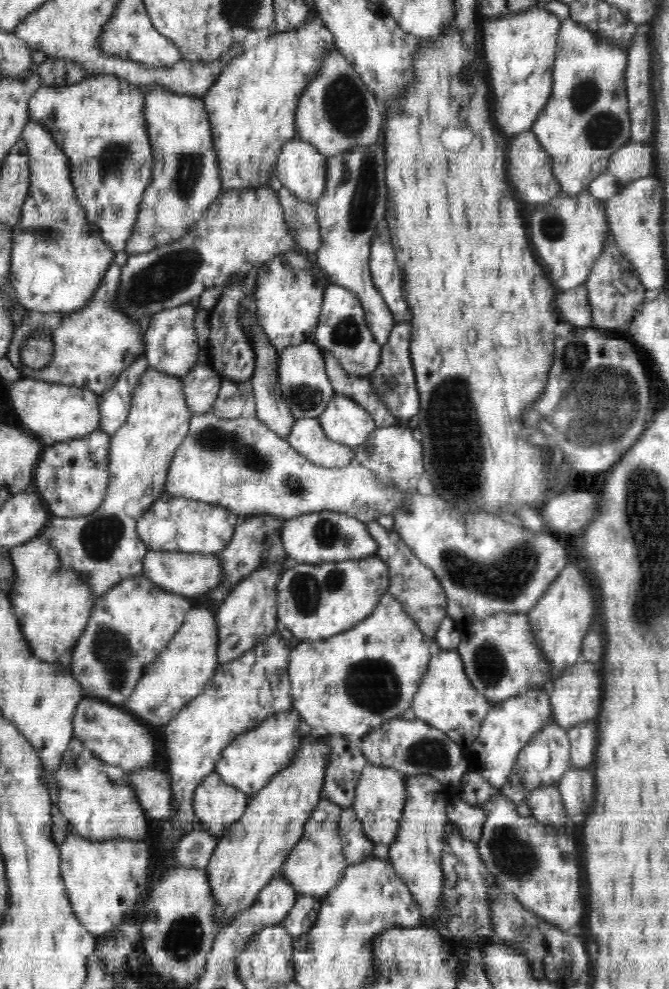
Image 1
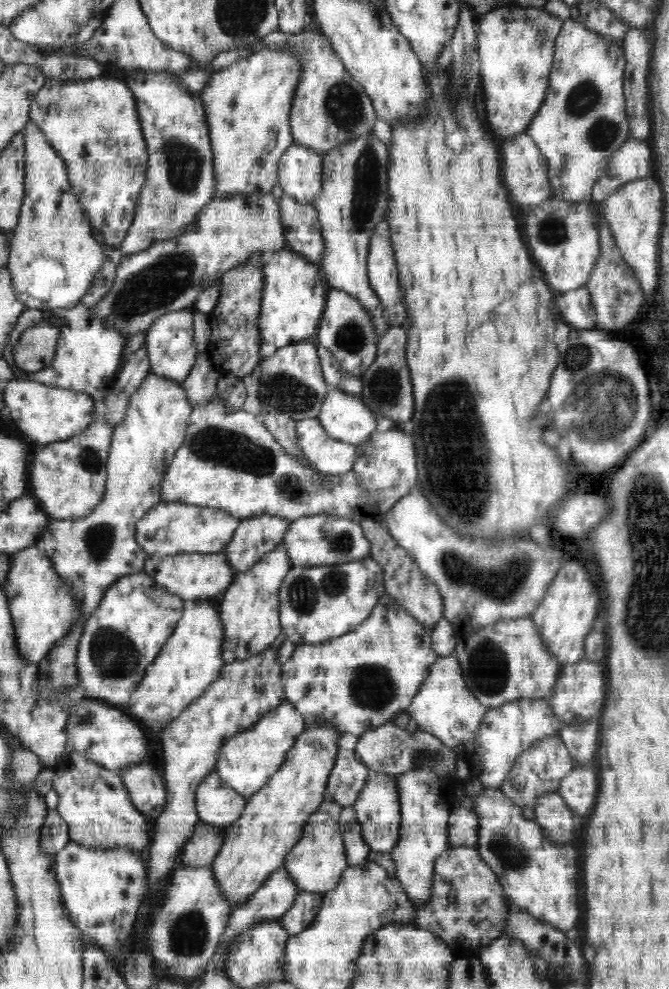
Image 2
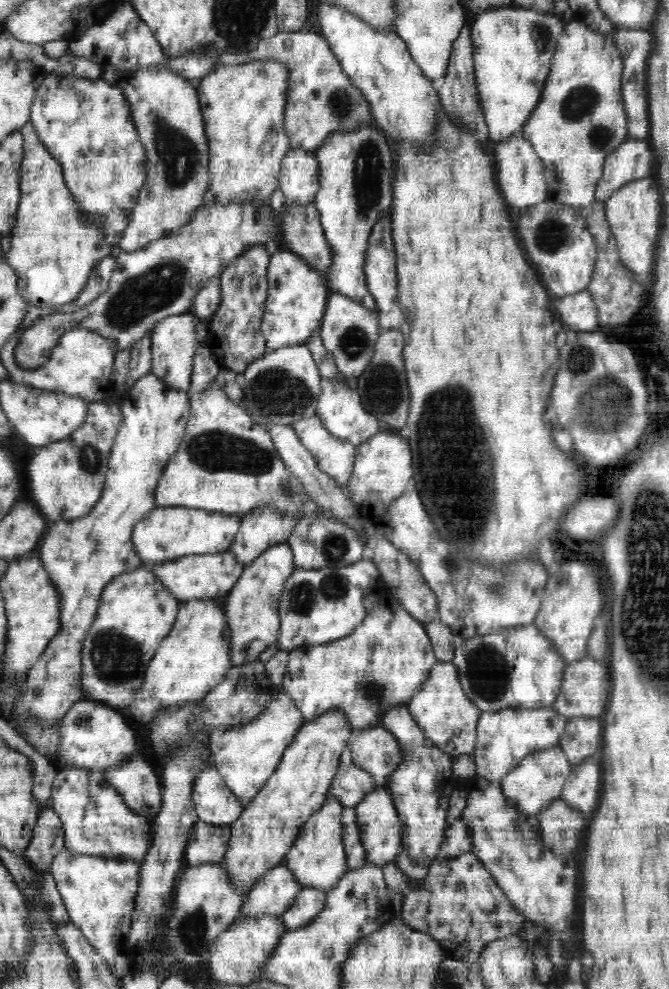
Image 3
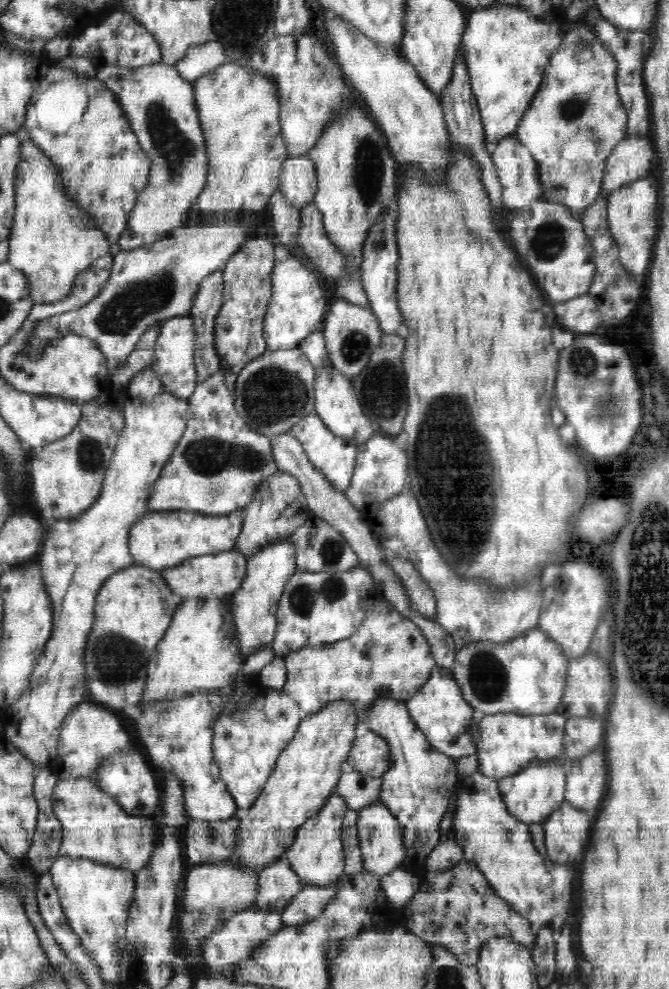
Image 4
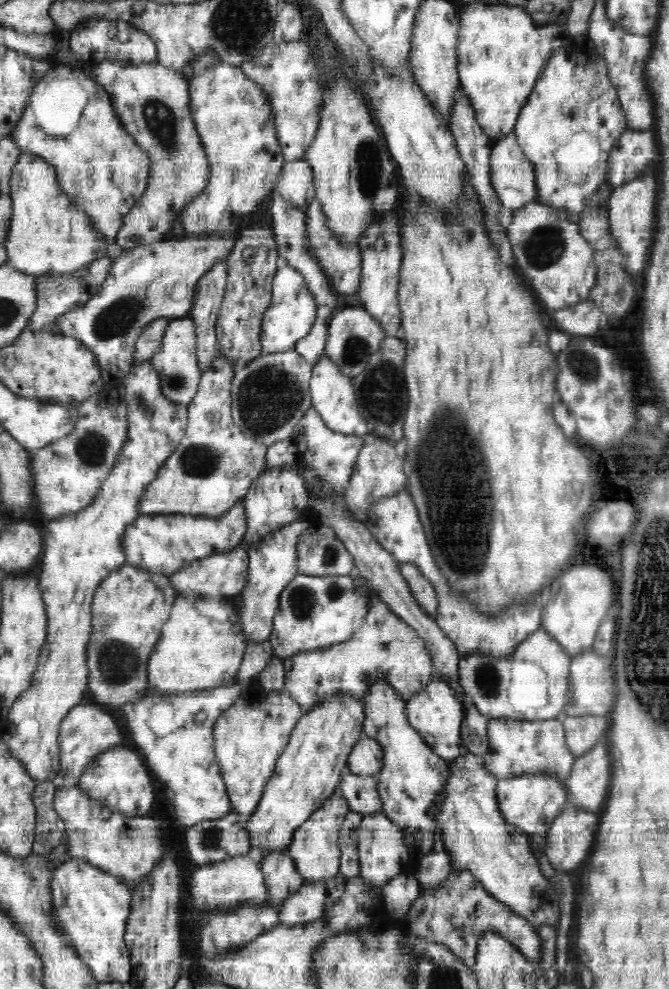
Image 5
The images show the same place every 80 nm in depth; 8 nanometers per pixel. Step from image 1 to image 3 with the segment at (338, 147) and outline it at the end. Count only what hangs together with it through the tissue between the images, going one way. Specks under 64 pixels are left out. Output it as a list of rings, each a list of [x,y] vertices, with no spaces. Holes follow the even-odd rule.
[[[309,31],[279,32],[272,38],[261,40],[256,50],[246,54],[246,59],[281,62],[289,70],[283,123],[289,135],[291,150],[314,152],[332,133],[368,125],[373,117],[362,91],[353,85],[350,77],[342,70],[336,55],[322,35]]]

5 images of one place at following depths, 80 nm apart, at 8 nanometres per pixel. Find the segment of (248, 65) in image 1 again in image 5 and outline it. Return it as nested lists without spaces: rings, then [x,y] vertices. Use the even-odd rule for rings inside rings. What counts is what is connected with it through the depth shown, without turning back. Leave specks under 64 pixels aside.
[[[218,63],[207,69],[200,69],[189,81],[190,108],[210,165],[210,177],[206,188],[197,194],[192,202],[177,216],[172,226],[174,234],[210,235],[235,231],[241,219],[254,212],[275,190],[278,175],[285,162],[277,139],[274,117],[269,98],[261,86],[250,80],[241,67],[228,63]]]

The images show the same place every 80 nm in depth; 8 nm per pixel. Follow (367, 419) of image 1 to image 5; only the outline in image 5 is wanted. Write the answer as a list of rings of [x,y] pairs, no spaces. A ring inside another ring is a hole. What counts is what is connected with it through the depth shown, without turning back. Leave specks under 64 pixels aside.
[[[325,354],[315,362],[309,382],[309,391],[313,407],[320,413],[323,422],[334,432],[369,437],[367,422],[359,413],[355,404],[355,392],[352,379],[346,377]]]

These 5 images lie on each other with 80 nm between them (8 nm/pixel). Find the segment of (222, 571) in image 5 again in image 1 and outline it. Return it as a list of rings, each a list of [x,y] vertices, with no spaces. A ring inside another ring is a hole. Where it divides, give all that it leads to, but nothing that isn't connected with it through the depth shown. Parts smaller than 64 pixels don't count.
[[[149,550],[143,560],[143,575],[166,591],[185,597],[211,592],[222,580],[222,563],[218,555]]]

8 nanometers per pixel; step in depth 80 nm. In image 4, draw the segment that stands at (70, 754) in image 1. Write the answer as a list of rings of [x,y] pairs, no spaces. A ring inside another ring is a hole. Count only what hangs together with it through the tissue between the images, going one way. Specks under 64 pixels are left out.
[[[90,776],[59,780],[54,788],[52,806],[63,826],[59,857],[89,859],[100,865],[123,868],[136,874],[146,868],[157,848],[159,825],[147,817],[128,814],[114,797],[100,792]]]

